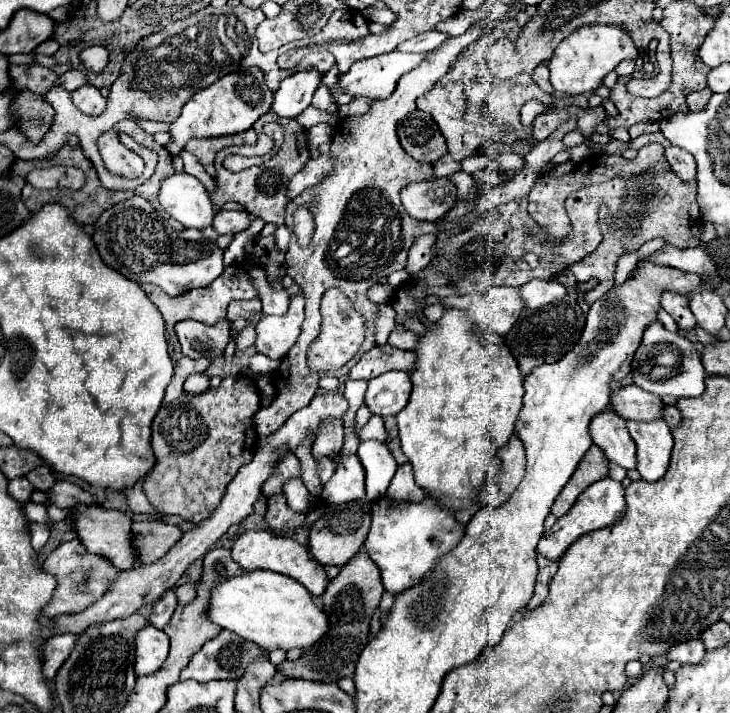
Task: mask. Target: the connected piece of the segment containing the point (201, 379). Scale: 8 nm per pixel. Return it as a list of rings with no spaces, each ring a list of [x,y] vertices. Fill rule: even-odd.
[[[193,373],[185,381],[185,393],[189,395],[201,395],[207,393],[207,389],[209,389],[209,377],[205,373]]]

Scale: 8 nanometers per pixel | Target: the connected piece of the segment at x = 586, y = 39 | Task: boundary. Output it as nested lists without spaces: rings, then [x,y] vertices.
[[[585,25],[565,37],[559,47],[555,49],[549,71],[551,71],[551,85],[561,95],[587,95],[595,93],[595,89],[601,85],[603,77],[613,71],[623,59],[637,59],[637,49],[631,41],[631,37],[615,27],[609,25]]]

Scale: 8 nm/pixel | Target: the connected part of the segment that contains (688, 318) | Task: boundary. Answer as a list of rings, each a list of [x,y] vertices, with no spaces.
[[[665,293],[661,299],[661,307],[675,319],[679,329],[695,329],[695,317],[689,309],[689,297],[677,293]]]

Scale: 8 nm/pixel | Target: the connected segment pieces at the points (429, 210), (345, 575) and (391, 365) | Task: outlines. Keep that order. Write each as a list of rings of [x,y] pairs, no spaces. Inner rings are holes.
[[[449,179],[411,183],[401,189],[401,203],[417,221],[437,223],[457,203],[457,187]]]
[[[359,551],[347,565],[341,567],[341,573],[327,585],[327,591],[323,593],[323,607],[329,615],[331,629],[313,649],[305,649],[303,657],[299,661],[283,661],[279,665],[283,677],[297,677],[297,679],[309,679],[309,681],[329,681],[335,683],[341,677],[353,677],[357,657],[361,649],[367,645],[369,637],[369,623],[373,617],[373,611],[381,603],[383,595],[383,583],[379,567],[373,563],[367,551]]]
[[[375,345],[357,361],[357,365],[351,367],[349,379],[373,379],[393,369],[409,373],[415,367],[415,357],[417,355],[413,351],[403,351],[391,345]]]

